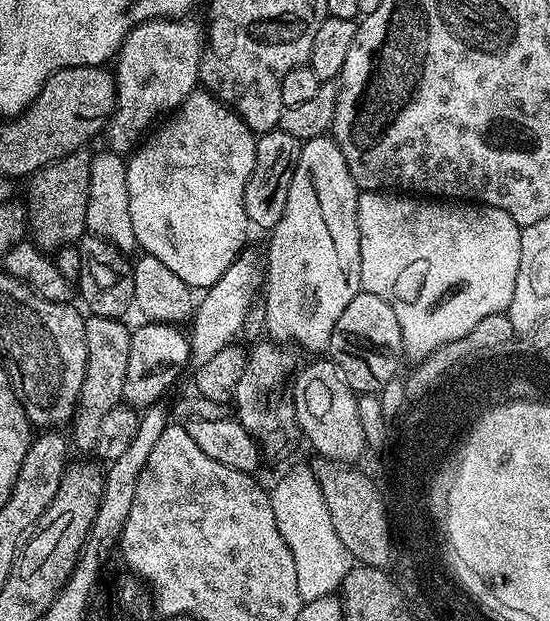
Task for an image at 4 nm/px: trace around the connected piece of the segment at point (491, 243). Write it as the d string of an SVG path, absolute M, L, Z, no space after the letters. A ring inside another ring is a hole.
M391 190L381 192L360 191L359 201L357 202L357 226L359 227L359 245L361 246L361 282L359 283L359 287L362 291L368 292L369 294L377 294L381 298L385 298L385 302L389 302L389 306L393 306L393 314L397 314L397 322L401 325L404 353L406 353L408 357L412 356L412 361L418 362L433 350L437 350L441 346L445 346L454 340L465 338L465 334L473 331L477 326L477 322L481 322L481 318L489 318L490 316L498 316L506 313L507 308L513 302L513 286L517 286L517 266L521 266L521 229L517 222L513 222L513 218L509 218L509 214L505 214L505 210L490 208L489 205L478 202L444 202L439 198L416 198L411 194L396 194Z

